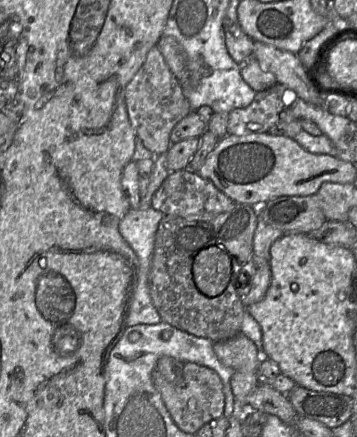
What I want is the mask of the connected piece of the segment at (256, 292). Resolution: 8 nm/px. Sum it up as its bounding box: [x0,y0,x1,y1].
[237,256,271,307]

